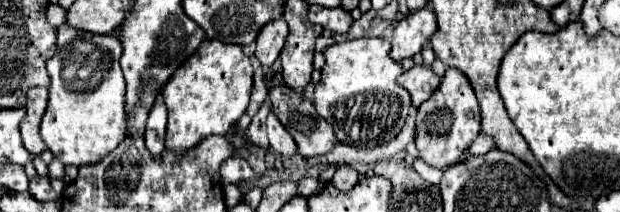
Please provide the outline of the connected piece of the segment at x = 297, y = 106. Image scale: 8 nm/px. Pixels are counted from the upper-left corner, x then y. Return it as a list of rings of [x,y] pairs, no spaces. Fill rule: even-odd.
[[[272,86],[268,90],[268,96],[270,96],[270,102],[272,102],[272,110],[274,114],[278,116],[278,120],[284,124],[284,128],[290,132],[290,136],[294,138],[296,146],[298,146],[298,154],[304,156],[304,158],[312,158],[312,156],[320,156],[320,154],[326,154],[334,148],[334,144],[338,142],[334,138],[334,130],[330,128],[330,124],[320,118],[314,110],[314,104],[302,94],[302,92],[296,92],[296,90],[290,90],[288,86]]]

